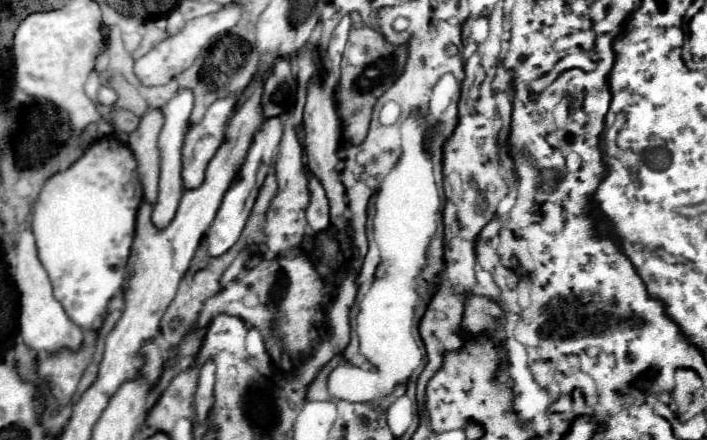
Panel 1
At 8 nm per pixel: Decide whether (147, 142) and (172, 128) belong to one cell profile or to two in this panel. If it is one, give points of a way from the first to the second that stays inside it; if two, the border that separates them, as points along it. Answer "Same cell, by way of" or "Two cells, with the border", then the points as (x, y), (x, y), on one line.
Two cells, with the border (153, 205), (156, 204), (158, 197), (158, 180), (161, 164), (161, 152), (158, 146), (159, 135), (164, 123), (164, 115), (161, 108)

